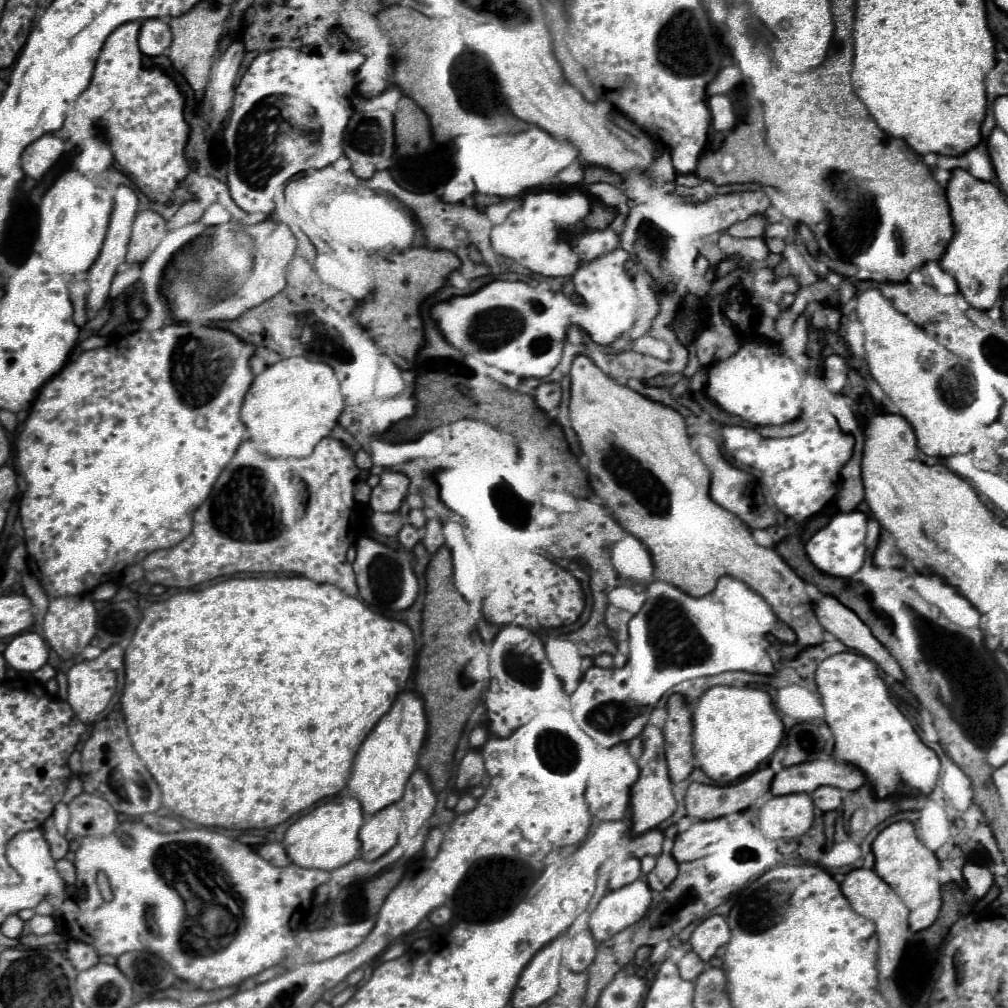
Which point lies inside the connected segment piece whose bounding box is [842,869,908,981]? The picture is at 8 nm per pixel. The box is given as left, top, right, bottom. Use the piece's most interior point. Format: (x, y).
(869, 896)

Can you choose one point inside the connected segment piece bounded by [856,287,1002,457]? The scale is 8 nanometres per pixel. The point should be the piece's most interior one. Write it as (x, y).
(934, 392)

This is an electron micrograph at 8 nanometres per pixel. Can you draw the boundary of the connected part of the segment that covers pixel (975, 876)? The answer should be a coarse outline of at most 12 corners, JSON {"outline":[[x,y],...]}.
{"outline":[[964,865],[966,885],[978,899],[994,883],[990,865]]}

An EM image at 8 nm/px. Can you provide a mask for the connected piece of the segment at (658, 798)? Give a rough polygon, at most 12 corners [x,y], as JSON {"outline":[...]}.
{"outline":[[642,733],[640,779],[632,787],[632,831],[646,833],[676,811],[662,755],[664,735]]}

